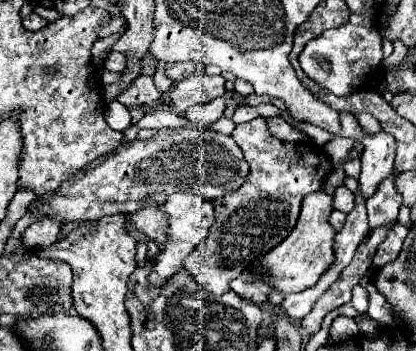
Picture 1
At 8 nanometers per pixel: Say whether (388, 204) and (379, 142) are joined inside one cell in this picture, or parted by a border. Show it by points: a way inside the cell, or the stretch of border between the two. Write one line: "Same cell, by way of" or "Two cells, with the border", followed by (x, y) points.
Two cells, with the border (367, 198), (370, 198), (376, 192), (378, 185), (384, 179), (386, 179), (386, 177), (391, 176), (393, 170)

